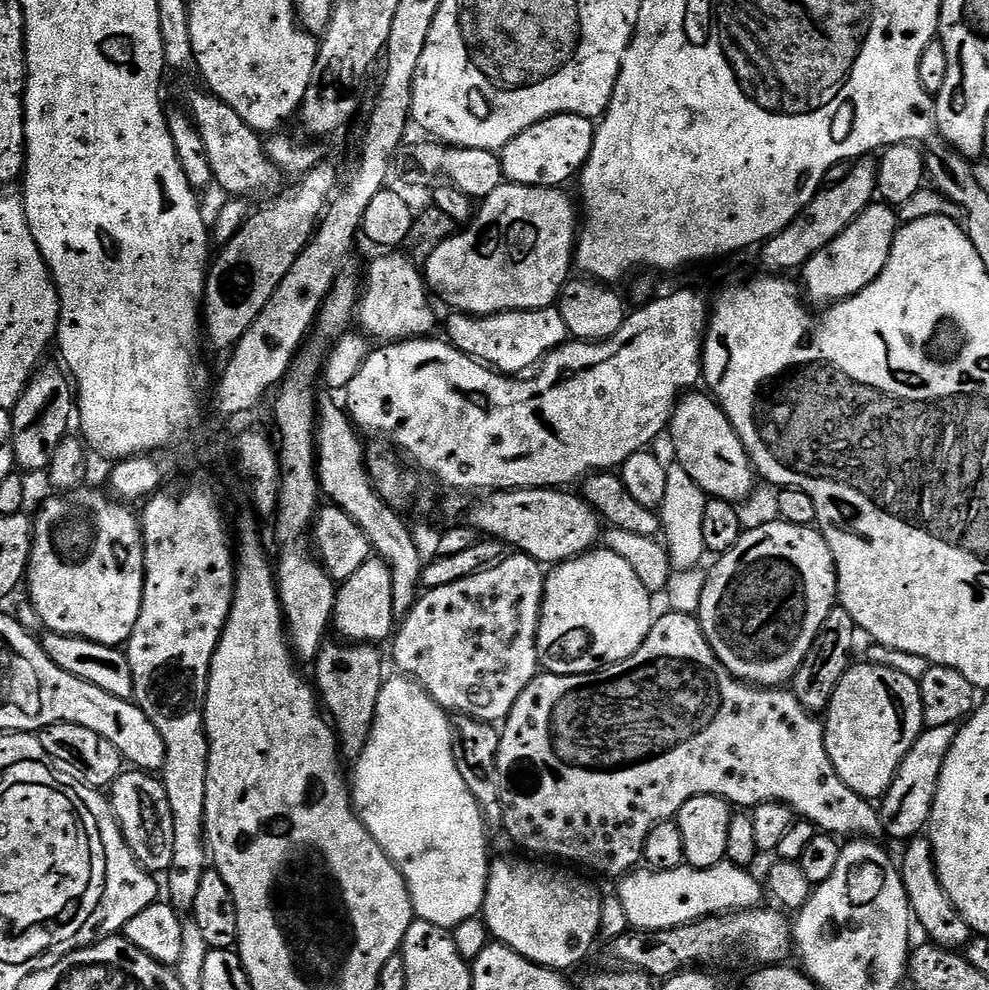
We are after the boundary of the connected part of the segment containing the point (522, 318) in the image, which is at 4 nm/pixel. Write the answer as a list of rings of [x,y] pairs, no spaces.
[[[553,306],[551,308],[538,308],[531,312],[499,312],[493,316],[452,314],[448,320],[446,339],[459,352],[465,352],[468,356],[479,360],[481,364],[501,374],[524,374],[535,369],[549,352],[569,343],[570,337],[566,330],[566,322],[562,322],[559,307]]]

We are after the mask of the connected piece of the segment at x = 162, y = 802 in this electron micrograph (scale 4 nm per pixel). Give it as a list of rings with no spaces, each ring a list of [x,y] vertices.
[[[121,771],[119,778],[112,783],[110,803],[128,848],[144,867],[144,871],[153,874],[167,873],[174,858],[174,818],[163,783],[147,772]]]

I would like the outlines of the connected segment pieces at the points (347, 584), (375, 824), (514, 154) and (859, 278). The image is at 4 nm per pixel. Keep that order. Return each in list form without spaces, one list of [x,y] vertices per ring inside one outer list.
[[[369,558],[350,574],[336,590],[336,605],[332,615],[331,627],[337,632],[341,641],[350,644],[379,645],[379,640],[387,641],[393,635],[398,624],[394,614],[394,590],[392,575],[388,563],[379,558]]]
[[[389,675],[384,681],[378,694],[378,706],[374,714],[374,722],[370,730],[370,738],[362,750],[362,754],[354,761],[356,773],[350,776],[350,791],[352,793],[352,806],[356,810],[356,815],[366,826],[366,830],[382,846],[384,853],[396,863],[396,868],[402,874],[402,878],[408,887],[408,893],[412,899],[412,910],[417,920],[425,920],[439,928],[456,930],[459,924],[464,924],[467,920],[472,920],[481,915],[486,898],[486,886],[488,885],[488,869],[490,867],[490,855],[488,856],[489,833],[484,826],[484,815],[480,813],[474,794],[466,790],[466,782],[462,782],[462,774],[458,774],[458,766],[454,766],[454,754],[452,753],[452,734],[450,731],[450,716],[444,709],[430,698],[430,694],[415,680],[403,675]]]
[[[551,116],[518,134],[500,149],[500,171],[510,184],[535,188],[560,188],[575,177],[588,161],[594,135],[593,121],[584,116]]]
[[[873,202],[828,248],[823,248],[814,258],[804,263],[804,288],[808,291],[807,299],[813,305],[831,306],[839,300],[848,300],[858,294],[870,282],[882,274],[886,262],[890,258],[892,243],[898,231],[898,216],[889,205]]]

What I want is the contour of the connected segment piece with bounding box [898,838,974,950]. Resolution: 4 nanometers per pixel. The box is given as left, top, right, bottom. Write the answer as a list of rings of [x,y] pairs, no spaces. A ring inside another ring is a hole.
[[[913,838],[903,845],[904,857],[898,860],[900,877],[906,886],[908,905],[912,907],[915,923],[925,932],[931,943],[940,948],[960,950],[973,939],[972,927],[958,914],[958,910],[944,890],[936,873],[936,859],[932,857],[932,843],[927,838]]]

